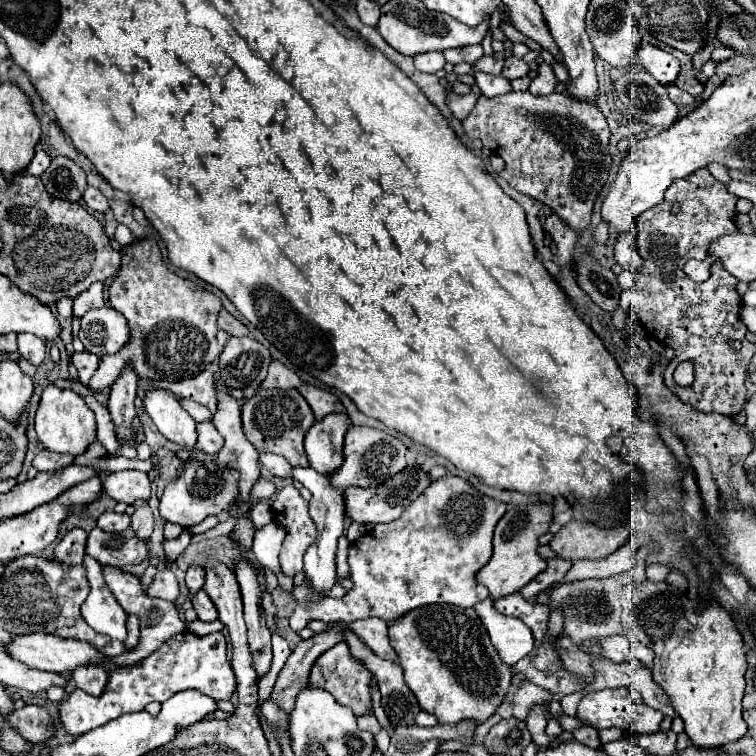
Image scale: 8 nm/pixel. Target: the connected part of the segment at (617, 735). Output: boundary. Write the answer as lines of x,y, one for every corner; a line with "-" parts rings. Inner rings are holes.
618,728
598,729
598,732
600,742
602,742
602,744
606,744
624,737
624,732

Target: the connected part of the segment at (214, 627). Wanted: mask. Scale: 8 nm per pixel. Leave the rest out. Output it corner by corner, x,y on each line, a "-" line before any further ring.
214,620
214,622
190,622
188,624
188,630
198,634
198,636
204,636
204,634
212,634
212,632
218,632
222,630
224,624
220,620

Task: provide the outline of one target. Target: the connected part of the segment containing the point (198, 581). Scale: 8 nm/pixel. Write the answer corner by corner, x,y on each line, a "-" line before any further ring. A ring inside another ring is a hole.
190,566
186,570
186,584
192,594
196,594
204,586
204,574
206,574
206,570
202,566

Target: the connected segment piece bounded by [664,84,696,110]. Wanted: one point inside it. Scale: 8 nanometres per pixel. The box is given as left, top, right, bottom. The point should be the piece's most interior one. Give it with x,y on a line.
677,95

